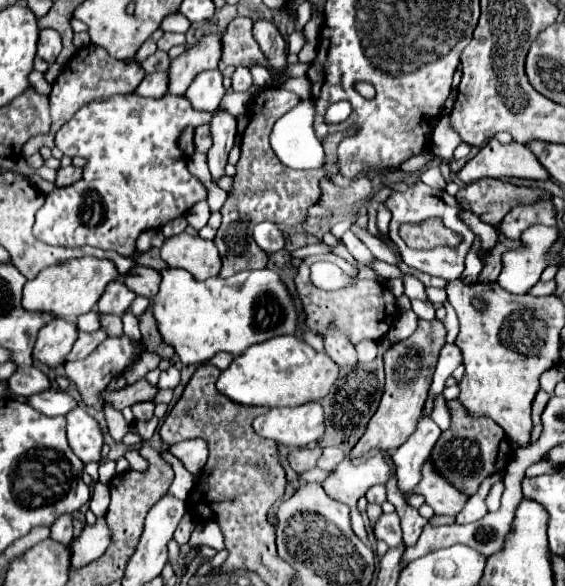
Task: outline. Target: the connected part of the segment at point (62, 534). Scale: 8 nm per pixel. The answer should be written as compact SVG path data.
M61 514L51 524L51 538L57 542L71 544L71 540L73 540L73 516L71 514Z

